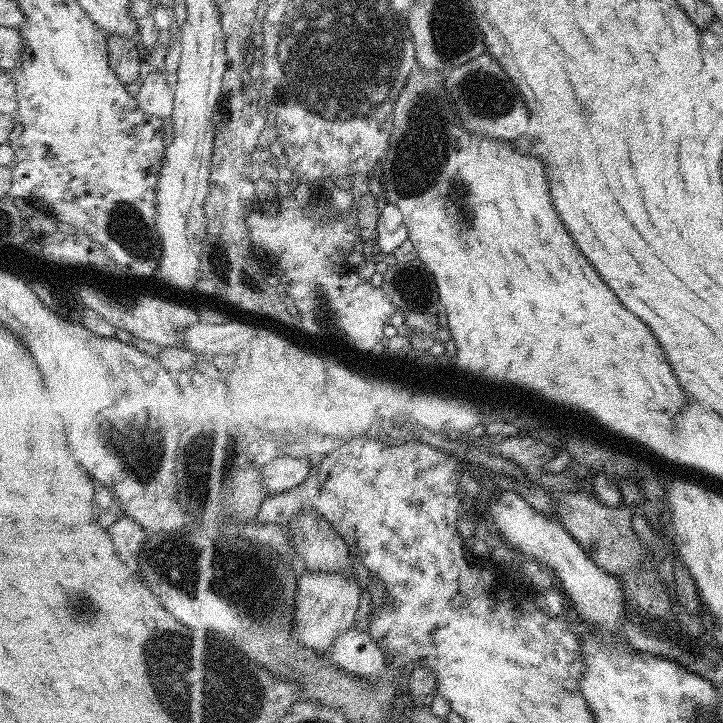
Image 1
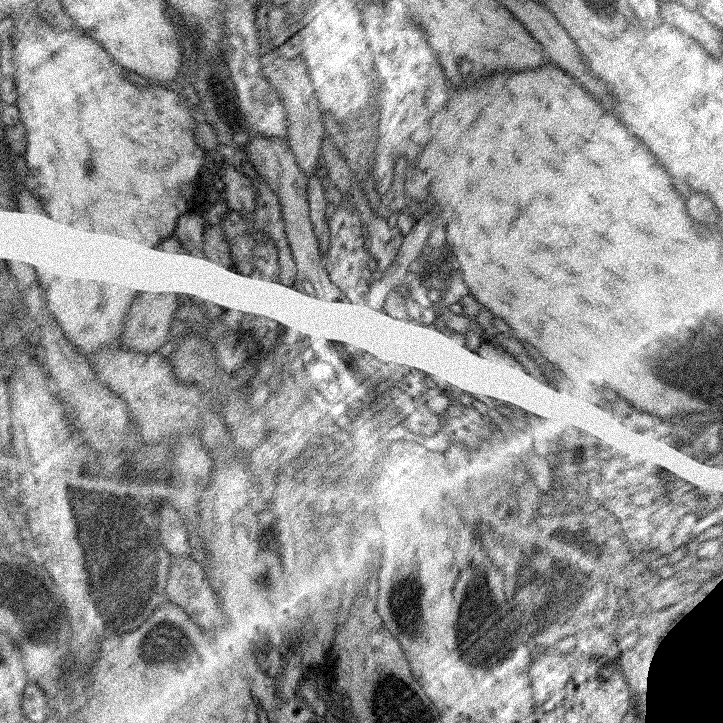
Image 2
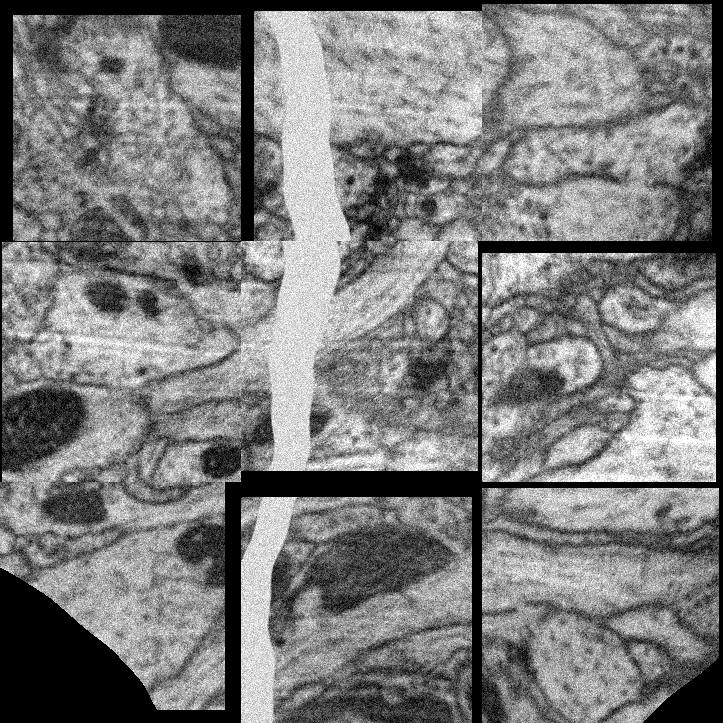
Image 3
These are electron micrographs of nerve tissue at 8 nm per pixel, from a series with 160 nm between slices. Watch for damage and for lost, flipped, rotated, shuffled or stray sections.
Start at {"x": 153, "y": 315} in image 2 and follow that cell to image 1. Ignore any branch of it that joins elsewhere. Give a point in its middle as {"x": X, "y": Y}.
{"x": 324, "y": 612}

